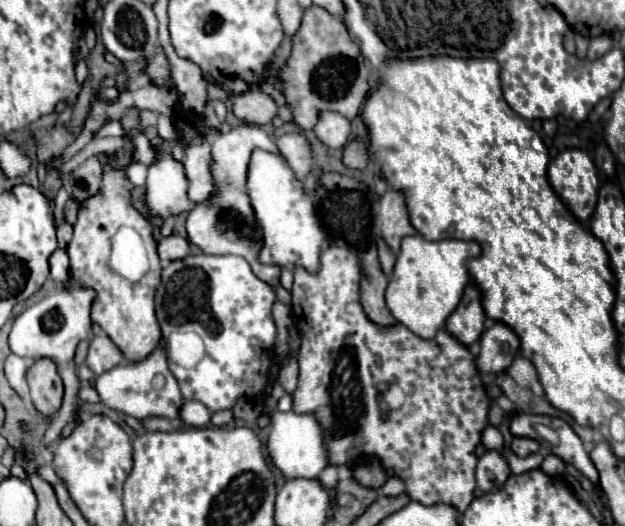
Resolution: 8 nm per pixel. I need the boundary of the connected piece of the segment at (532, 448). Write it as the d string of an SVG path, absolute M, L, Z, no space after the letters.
M513 438L511 442L511 450L517 454L517 456L529 456L529 454L535 454L539 452L541 444L533 438Z

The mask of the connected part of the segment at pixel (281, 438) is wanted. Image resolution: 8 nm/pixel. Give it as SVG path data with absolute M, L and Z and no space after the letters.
M265 406L267 412L273 412L271 416L271 432L269 432L269 442L267 442L267 450L269 456L273 460L273 464L285 474L285 478L317 478L321 474L321 470L329 464L329 450L325 446L323 440L323 430L321 424L317 420L315 414L295 414L295 412L277 412L275 408Z

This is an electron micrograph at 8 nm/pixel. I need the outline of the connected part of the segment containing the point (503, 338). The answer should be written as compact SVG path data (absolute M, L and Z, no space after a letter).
M495 322L481 336L481 352L477 356L477 368L481 374L505 372L519 350L519 336L503 322Z

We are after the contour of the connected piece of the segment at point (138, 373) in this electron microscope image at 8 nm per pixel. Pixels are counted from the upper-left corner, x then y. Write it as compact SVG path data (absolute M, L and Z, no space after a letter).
M155 348L145 360L123 362L121 366L115 366L113 370L97 376L95 390L99 392L103 404L107 404L109 408L119 410L127 416L139 418L139 420L145 420L151 416L177 418L179 408L185 404L179 384L167 368L167 354L163 348Z

